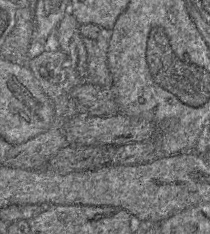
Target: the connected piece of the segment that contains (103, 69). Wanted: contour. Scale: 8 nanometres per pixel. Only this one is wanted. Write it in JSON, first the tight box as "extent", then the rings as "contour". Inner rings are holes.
{"extent":[83,29,112,87],"contour":[[[103,29],[97,39],[83,37],[87,53],[85,82],[111,87],[112,76],[107,66],[107,51],[111,30]]]}

